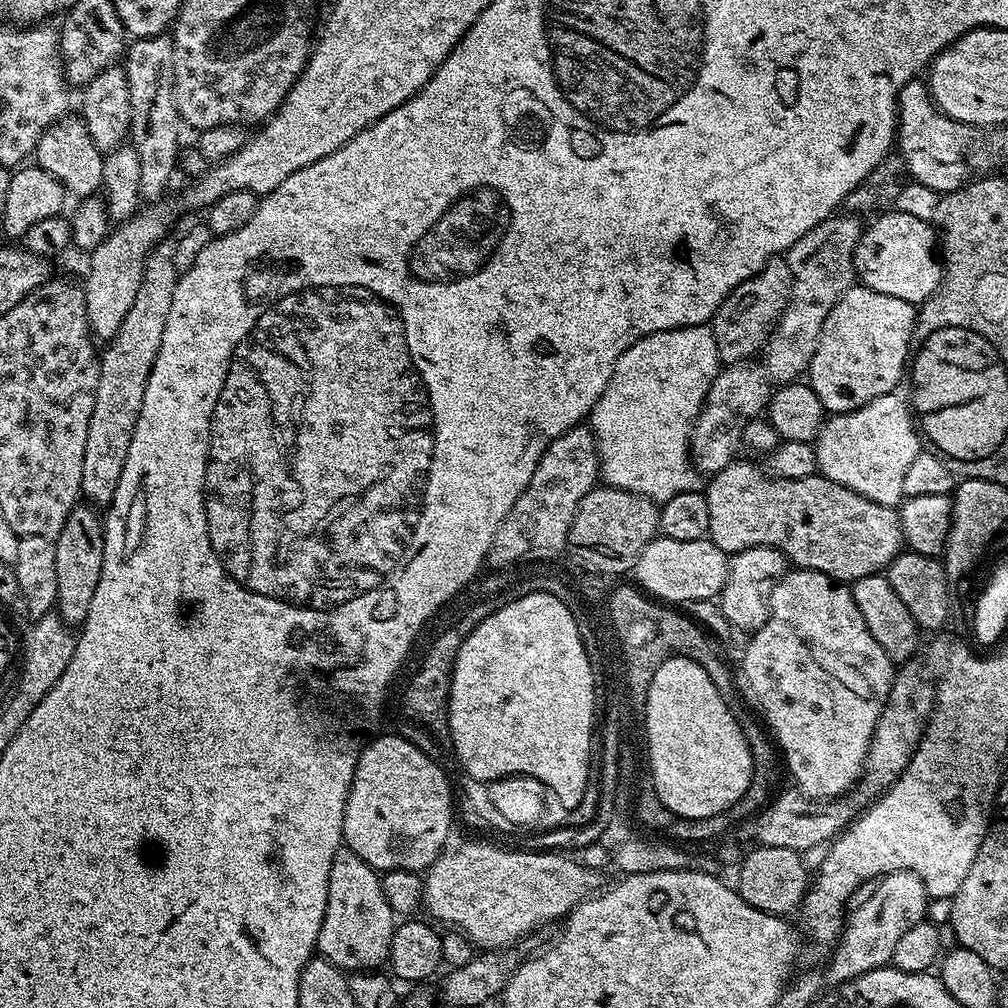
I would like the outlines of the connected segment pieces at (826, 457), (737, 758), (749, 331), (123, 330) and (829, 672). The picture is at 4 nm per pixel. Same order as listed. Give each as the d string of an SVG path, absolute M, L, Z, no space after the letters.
M879 396L852 412L829 415L814 441L819 475L887 508L896 508L905 499L902 478L922 450L914 416L898 397Z
M672 656L654 670L654 678L647 690L644 706L649 734L646 745L648 768L652 771L650 787L658 794L662 806L666 806L673 817L680 819L681 816L685 822L705 820L734 806L734 802L746 794L746 786L752 781L752 755L736 715L729 710L722 694L718 694L718 686L710 682L710 674L690 658Z
M773 258L762 266L762 270L758 270L758 274L742 282L725 298L710 321L716 349L725 365L739 364L741 360L757 355L758 342L768 339L768 333L780 319L791 293L792 279L787 259Z
M161 242L145 260L138 295L134 297L130 310L126 310L126 318L122 318L118 334L107 341L105 348L108 349L100 356L100 377L94 414L90 414L90 426L86 434L86 454L82 458L80 487L83 499L93 505L111 504L114 490L118 490L118 478L122 478L122 466L126 466L130 438L142 410L146 382L150 378L154 358L158 358L158 346L162 346L162 330L166 330L166 318L170 318L170 302L174 302L177 279L178 265L173 245Z
M789 570L785 572L784 577L772 588L772 593L768 599L766 622L757 632L751 633L747 640L748 645L744 648L744 657L740 660L740 672L738 668L738 691L741 697L762 717L771 739L775 741L779 751L782 753L783 763L784 760L788 763L789 774L796 779L795 787L804 796L816 802L832 800L835 796L842 795L843 792L849 791L851 793L855 789L856 781L860 779L864 758L868 753L870 738L874 732L874 726L882 714L886 698L890 694L890 686L894 675L894 661L888 657L886 650L882 650L882 646L878 646L878 642L874 642L874 634L870 634L862 614L858 614L858 606L852 597L851 587L847 583L832 580L821 572L807 570Z

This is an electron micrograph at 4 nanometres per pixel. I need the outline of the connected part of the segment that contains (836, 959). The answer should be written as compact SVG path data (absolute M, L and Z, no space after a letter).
M891 872L889 876L879 877L870 898L847 913L840 939L831 949L832 961L824 970L825 985L835 990L870 970L891 965L895 944L906 930L910 930L910 926L925 919L924 911L928 904L930 897L924 890L924 883L912 872Z

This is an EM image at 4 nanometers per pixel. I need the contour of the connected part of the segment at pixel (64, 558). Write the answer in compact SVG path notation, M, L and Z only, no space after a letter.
M77 503L66 518L66 526L55 538L58 558L58 598L55 611L69 626L83 625L86 614L90 614L90 602L98 578L102 578L102 558L104 557L104 520L95 507L87 503Z

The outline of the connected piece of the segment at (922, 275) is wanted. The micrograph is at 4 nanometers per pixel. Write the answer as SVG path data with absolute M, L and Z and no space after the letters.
M895 210L885 211L876 218L869 228L867 225L861 231L856 247L859 283L878 294L890 294L890 298L902 298L917 306L923 304L940 289L942 279L942 260L938 255L938 237L933 225Z

